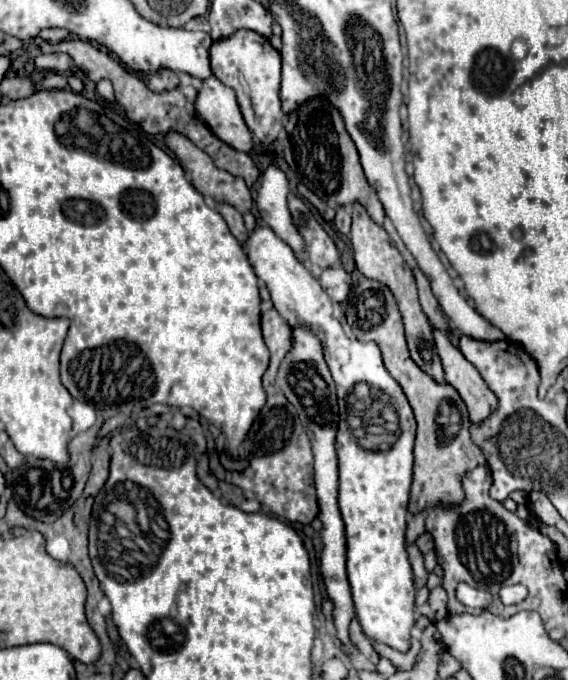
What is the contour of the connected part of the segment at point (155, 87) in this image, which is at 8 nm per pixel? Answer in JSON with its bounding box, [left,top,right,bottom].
[148,70,180,92]

